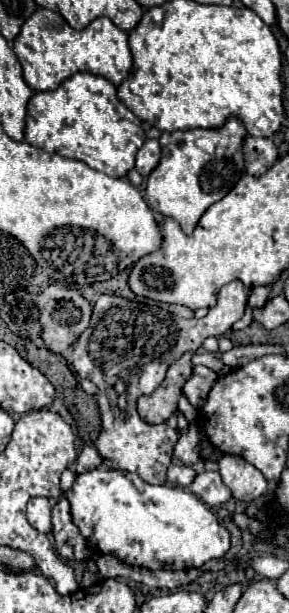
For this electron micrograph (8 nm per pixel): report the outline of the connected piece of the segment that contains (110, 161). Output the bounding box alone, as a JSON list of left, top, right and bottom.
[25,73,145,177]

